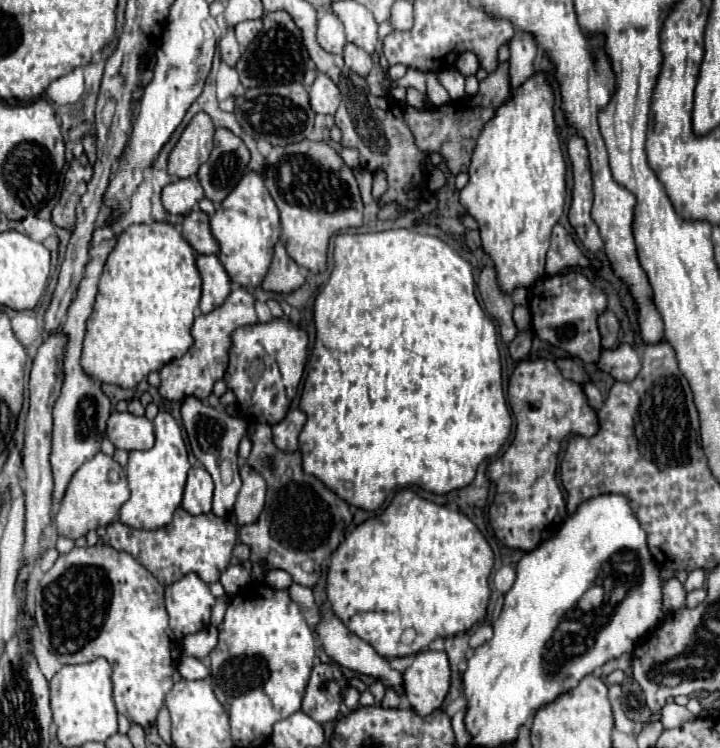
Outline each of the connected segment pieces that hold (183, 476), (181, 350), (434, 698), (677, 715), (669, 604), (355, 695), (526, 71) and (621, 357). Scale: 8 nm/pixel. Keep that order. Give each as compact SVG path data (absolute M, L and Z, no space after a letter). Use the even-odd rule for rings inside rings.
M159 412L153 420L155 426L155 444L149 450L131 450L129 462L125 466L131 498L121 508L123 524L131 528L155 530L171 522L175 508L179 508L183 498L183 488L189 472L187 448L181 436L181 428L169 412Z
M169 222L131 224L117 238L99 278L99 292L93 312L87 320L87 336L81 354L81 366L85 374L99 382L135 388L151 372L163 368L171 360L181 358L193 344L189 330L199 306L199 298L201 276L195 268L195 252L187 240L183 240L183 236Z
M423 650L403 672L403 696L417 716L427 716L441 708L449 690L449 660L445 652Z
M667 702L661 708L661 722L663 722L665 728L677 728L679 724L685 724L685 722L689 722L693 718L695 716L685 706L679 706L675 702Z
M669 578L661 584L663 594L663 612L671 614L671 610L679 610L685 604L687 592L683 590L683 584L677 578Z
M347 686L341 696L343 696L343 702L349 710L355 710L359 706L359 692L353 686Z
M515 32L511 44L511 58L509 58L509 76L511 76L511 90L519 88L527 78L533 74L533 62L537 56L537 44L531 34Z
M621 344L615 350L603 350L599 368L611 374L615 380L629 382L639 374L641 360L639 354L629 344Z

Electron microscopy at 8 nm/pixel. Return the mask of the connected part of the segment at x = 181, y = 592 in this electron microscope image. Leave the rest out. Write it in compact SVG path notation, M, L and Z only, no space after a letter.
M193 572L183 580L169 584L165 588L165 608L169 614L169 628L175 638L181 640L187 634L207 628L213 604L215 596L209 592L209 586Z

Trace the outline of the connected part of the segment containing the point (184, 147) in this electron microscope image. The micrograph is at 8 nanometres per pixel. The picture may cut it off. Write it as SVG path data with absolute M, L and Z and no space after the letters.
M205 112L193 116L193 120L181 132L175 148L169 154L167 172L177 178L191 178L197 174L199 166L207 162L213 148L215 126Z

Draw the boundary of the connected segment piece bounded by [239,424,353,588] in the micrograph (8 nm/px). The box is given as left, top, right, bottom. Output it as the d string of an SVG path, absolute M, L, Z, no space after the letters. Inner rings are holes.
M251 424L247 432L253 444L247 462L267 480L267 502L257 522L241 526L239 538L251 548L251 574L255 580L263 580L265 568L281 568L287 570L297 584L311 588L319 580L321 564L339 546L353 514L345 500L329 492L315 476L301 470L299 452L287 454L275 448L267 428L269 424ZM263 560L265 568L261 566Z

